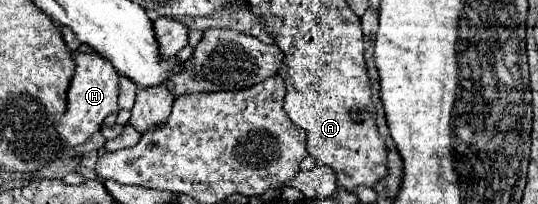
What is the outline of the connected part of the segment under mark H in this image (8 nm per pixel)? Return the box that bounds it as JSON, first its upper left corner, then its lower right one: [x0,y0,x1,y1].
[57,52,119,146]

